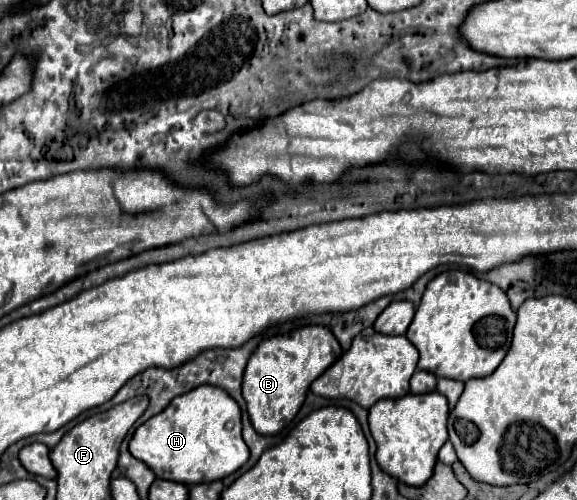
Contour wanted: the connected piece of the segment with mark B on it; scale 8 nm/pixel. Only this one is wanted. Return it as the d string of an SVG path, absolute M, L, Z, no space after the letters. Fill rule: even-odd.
M321 325L301 327L285 335L263 339L255 353L249 357L243 377L243 397L247 401L247 413L251 425L261 435L277 435L287 427L301 409L309 385L339 357L343 349L335 335Z

